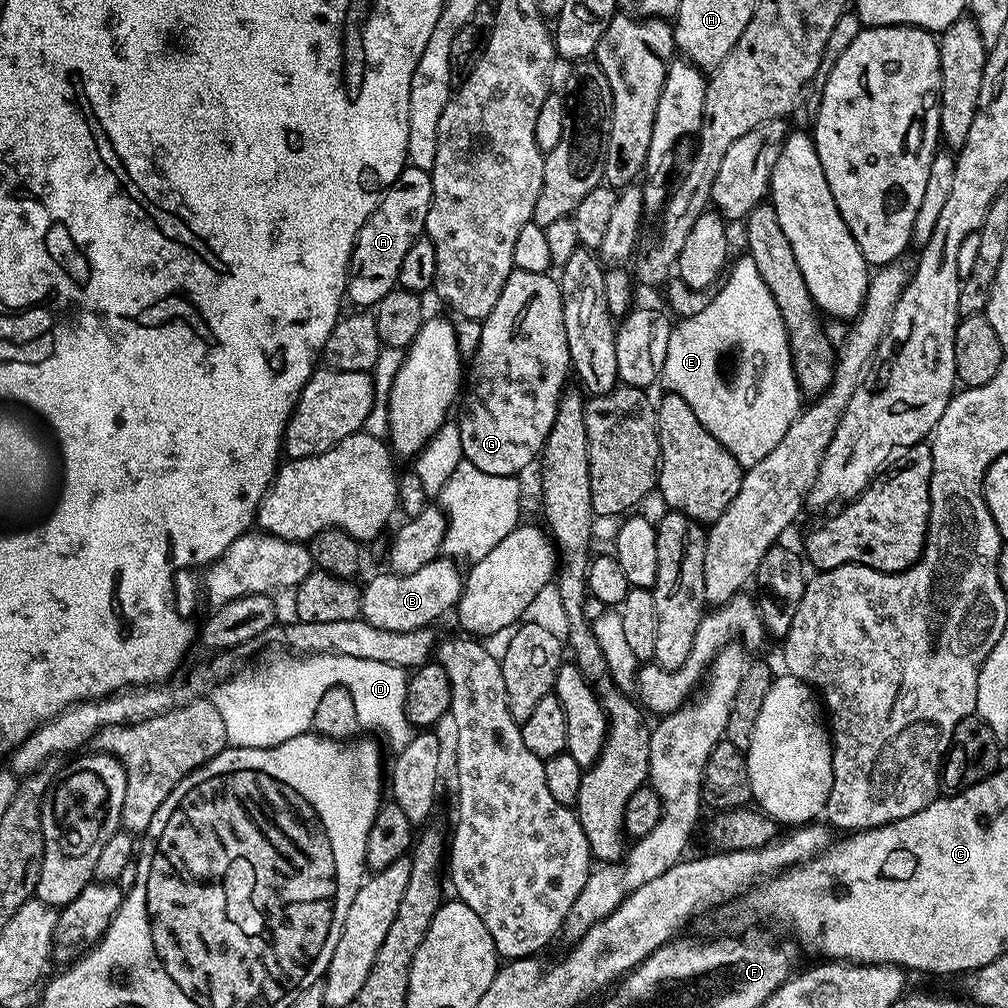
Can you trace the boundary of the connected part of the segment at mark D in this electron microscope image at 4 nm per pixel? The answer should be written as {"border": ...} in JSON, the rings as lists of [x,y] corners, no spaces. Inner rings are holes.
{"border":[[[300,654],[296,660],[276,660],[265,672],[253,676],[236,674],[217,683],[211,689],[213,706],[222,714],[226,738],[233,748],[273,748],[295,736],[303,736],[312,727],[314,709],[322,694],[341,686],[354,698],[354,710],[362,722],[373,720],[380,724],[380,732],[388,739],[392,750],[399,750],[410,742],[414,726],[406,714],[406,690],[409,673],[386,662],[370,662],[366,658],[346,658],[342,654]]]}

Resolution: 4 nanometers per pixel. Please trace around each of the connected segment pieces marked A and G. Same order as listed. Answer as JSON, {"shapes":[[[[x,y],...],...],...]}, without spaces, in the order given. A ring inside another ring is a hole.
{"shapes":[[[[411,166],[404,167],[396,181],[385,190],[384,195],[380,198],[380,204],[372,211],[370,218],[362,226],[362,230],[358,230],[358,238],[352,248],[352,257],[348,263],[346,296],[349,301],[353,300],[356,303],[353,305],[364,310],[371,309],[379,300],[386,298],[386,294],[390,294],[393,288],[397,287],[402,270],[402,257],[405,256],[406,250],[410,250],[410,246],[414,246],[416,240],[425,235],[424,223],[426,214],[430,210],[431,201],[432,178],[430,173]]],[[[516,268],[508,277],[503,277],[502,283],[499,285],[500,293],[498,294],[498,302],[494,305],[494,310],[490,310],[490,314],[483,320],[480,325],[482,330],[482,338],[478,342],[475,352],[470,356],[470,367],[466,372],[466,391],[462,396],[462,404],[464,400],[464,409],[460,412],[458,423],[460,433],[462,434],[462,454],[465,460],[469,460],[474,466],[482,470],[483,473],[502,476],[519,477],[523,468],[528,468],[537,463],[538,457],[544,451],[544,444],[548,441],[550,430],[554,426],[554,418],[558,414],[558,402],[560,396],[566,390],[566,385],[570,380],[570,365],[572,359],[568,353],[568,343],[566,342],[566,326],[564,325],[564,299],[560,293],[560,285],[555,279],[551,280],[548,272],[531,272],[530,270],[522,270]]]]}

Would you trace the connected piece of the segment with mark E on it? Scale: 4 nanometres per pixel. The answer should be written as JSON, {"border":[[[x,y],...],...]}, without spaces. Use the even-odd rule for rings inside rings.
{"border":[[[751,258],[743,259],[731,265],[728,281],[726,276],[719,285],[720,293],[713,295],[702,314],[680,320],[673,327],[670,346],[666,346],[662,384],[671,395],[689,404],[694,418],[747,470],[762,462],[782,442],[786,430],[802,411],[802,393],[796,376],[789,375],[792,362],[787,343],[763,346],[764,334],[772,333],[772,324],[780,321],[780,311],[758,274],[758,266],[754,266]],[[733,346],[745,350],[743,381],[738,388],[727,389],[721,384],[724,359],[720,349]]]}

